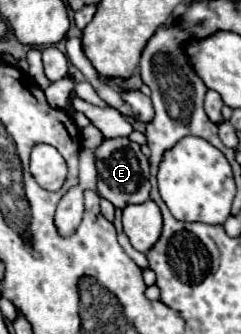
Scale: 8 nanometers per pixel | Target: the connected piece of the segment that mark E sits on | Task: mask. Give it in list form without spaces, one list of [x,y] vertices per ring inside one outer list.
[[[124,138],[104,140],[96,148],[96,166],[98,166],[98,194],[106,200],[110,200],[116,208],[126,208],[128,204],[142,204],[150,196],[150,172],[148,172],[148,160],[140,150],[140,144],[130,142]]]

